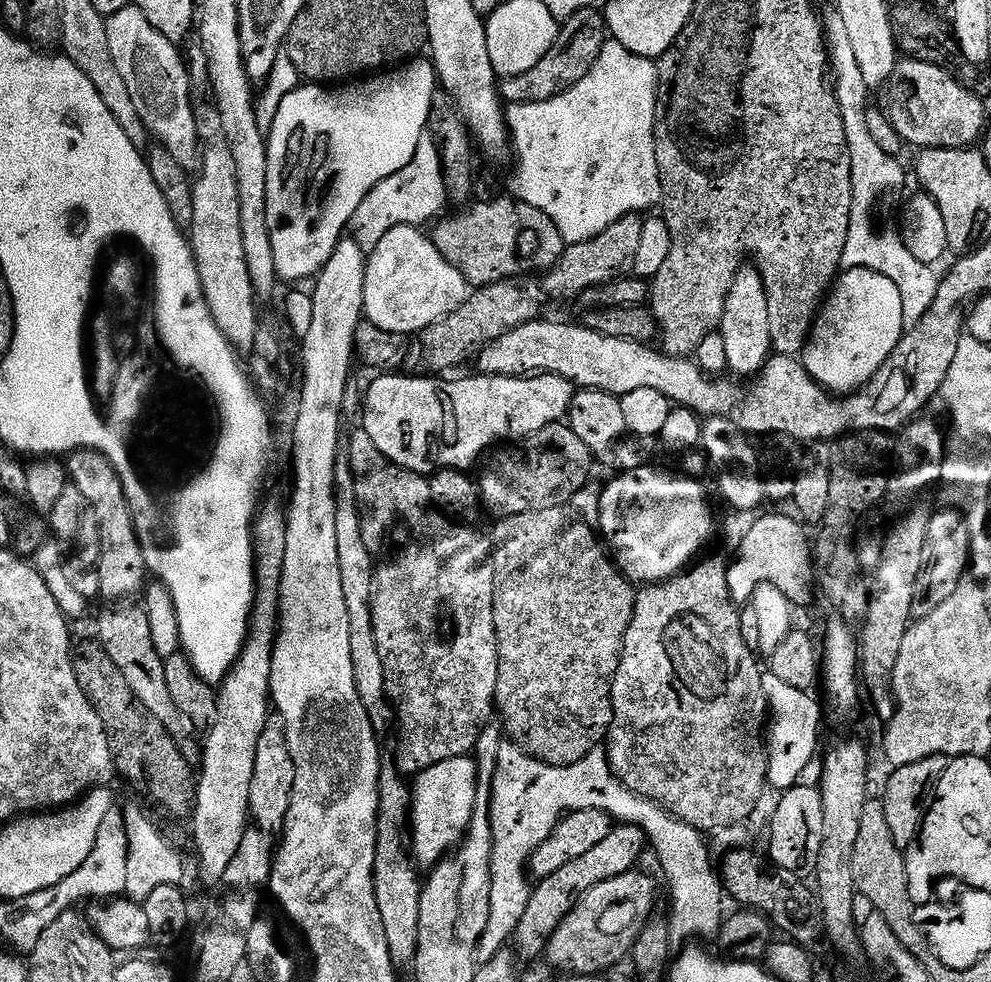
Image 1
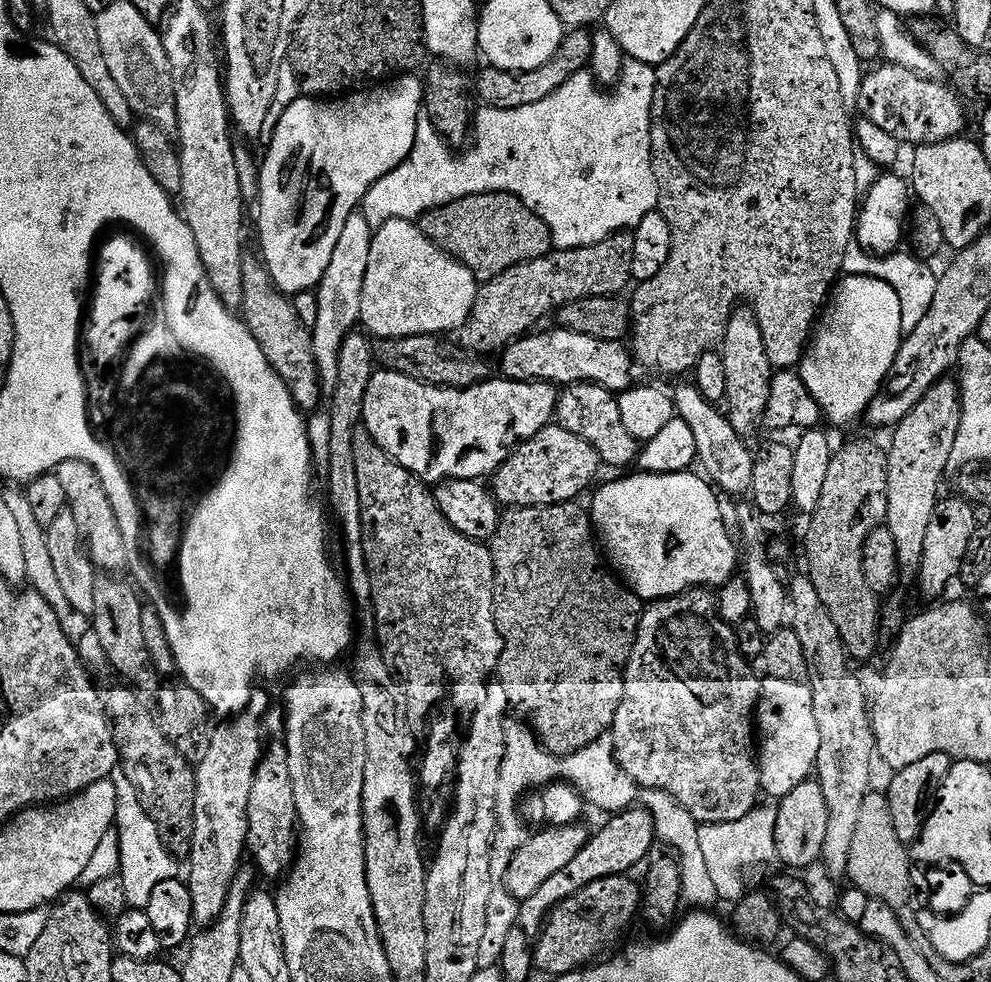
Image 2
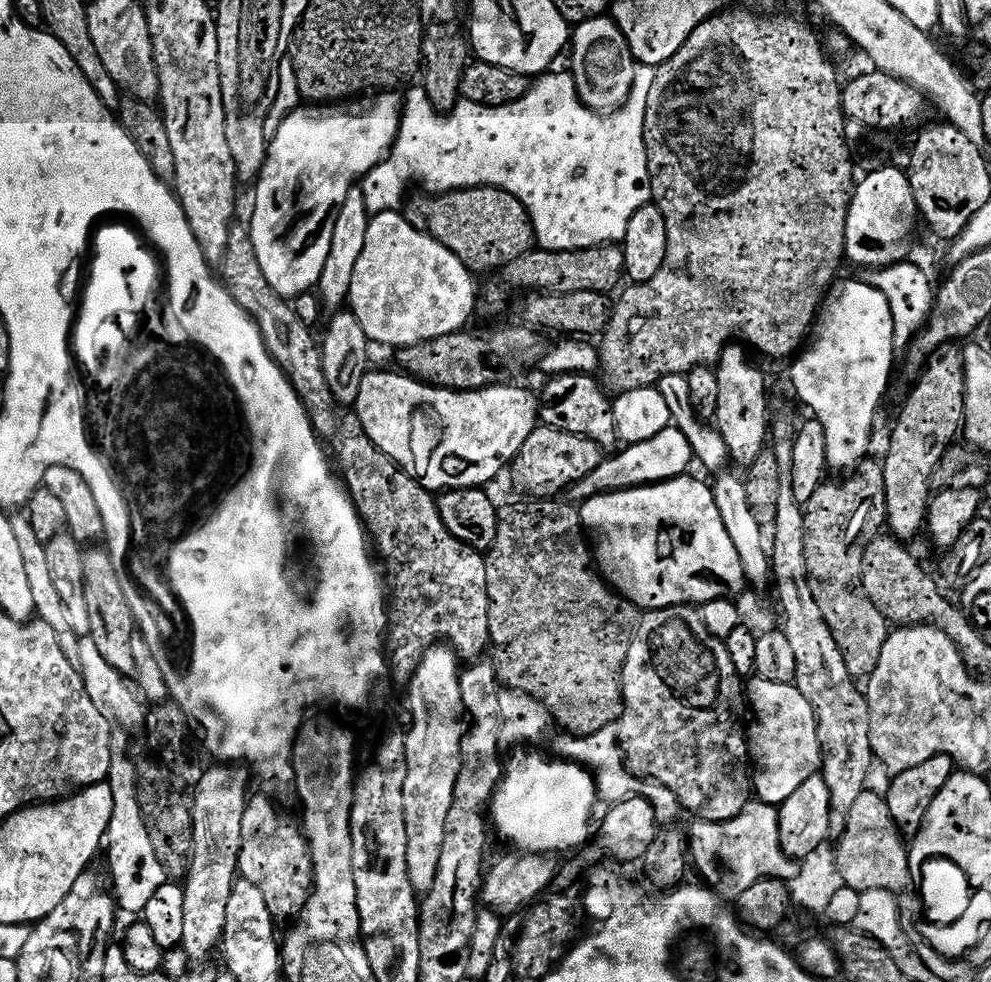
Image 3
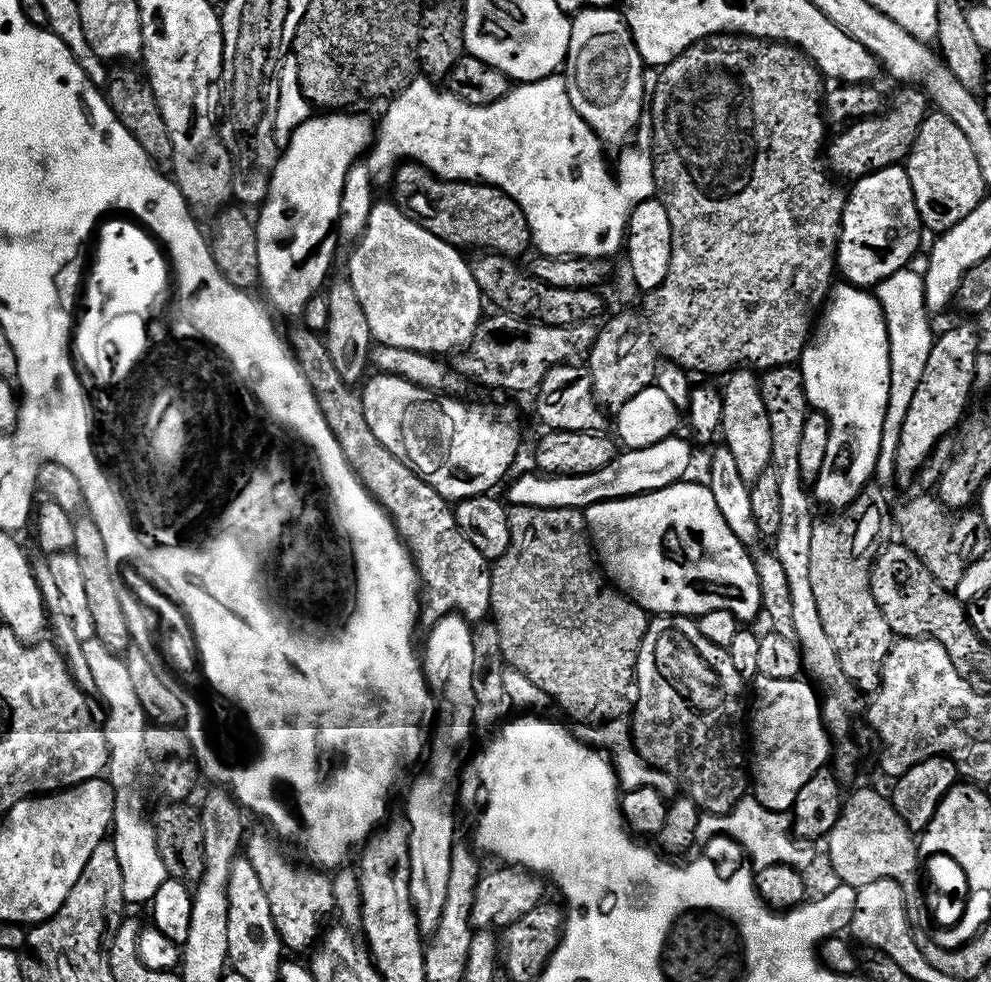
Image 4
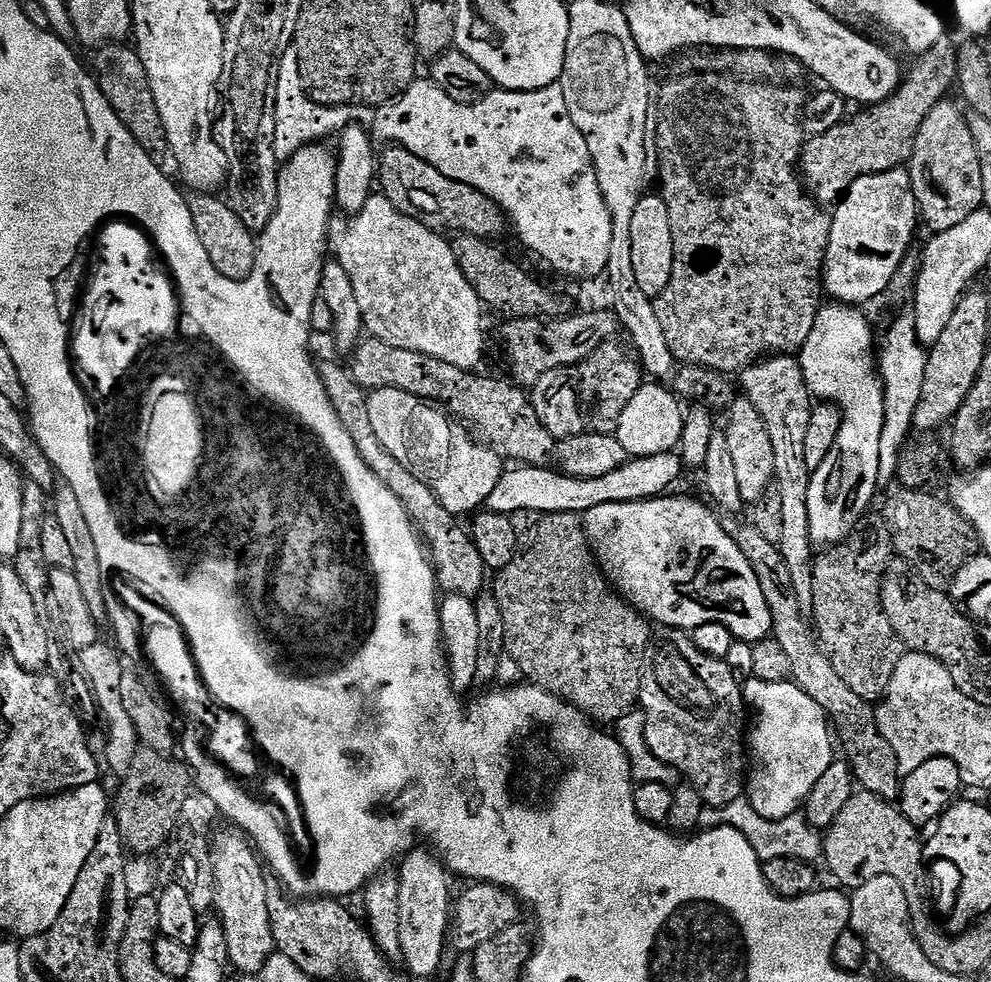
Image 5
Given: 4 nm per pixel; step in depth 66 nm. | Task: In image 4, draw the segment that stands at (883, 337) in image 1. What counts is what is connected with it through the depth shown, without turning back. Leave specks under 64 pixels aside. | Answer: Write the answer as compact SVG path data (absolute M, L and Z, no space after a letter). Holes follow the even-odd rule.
M847 282L837 283L826 301L822 322L815 325L812 338L800 355L798 367L809 405L830 422L830 447L826 450L826 462L822 462L822 474L818 474L814 485L814 496L832 508L828 510L843 510L873 483L882 450L886 406L890 402L890 338L884 311L875 295Z

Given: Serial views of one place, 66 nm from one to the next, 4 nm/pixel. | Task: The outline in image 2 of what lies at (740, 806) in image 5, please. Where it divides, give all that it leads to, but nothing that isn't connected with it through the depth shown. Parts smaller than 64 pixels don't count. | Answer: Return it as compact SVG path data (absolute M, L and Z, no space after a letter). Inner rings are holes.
M758 806L737 822L699 825L698 839L717 899L735 904L748 890L742 871L777 861L775 807Z

